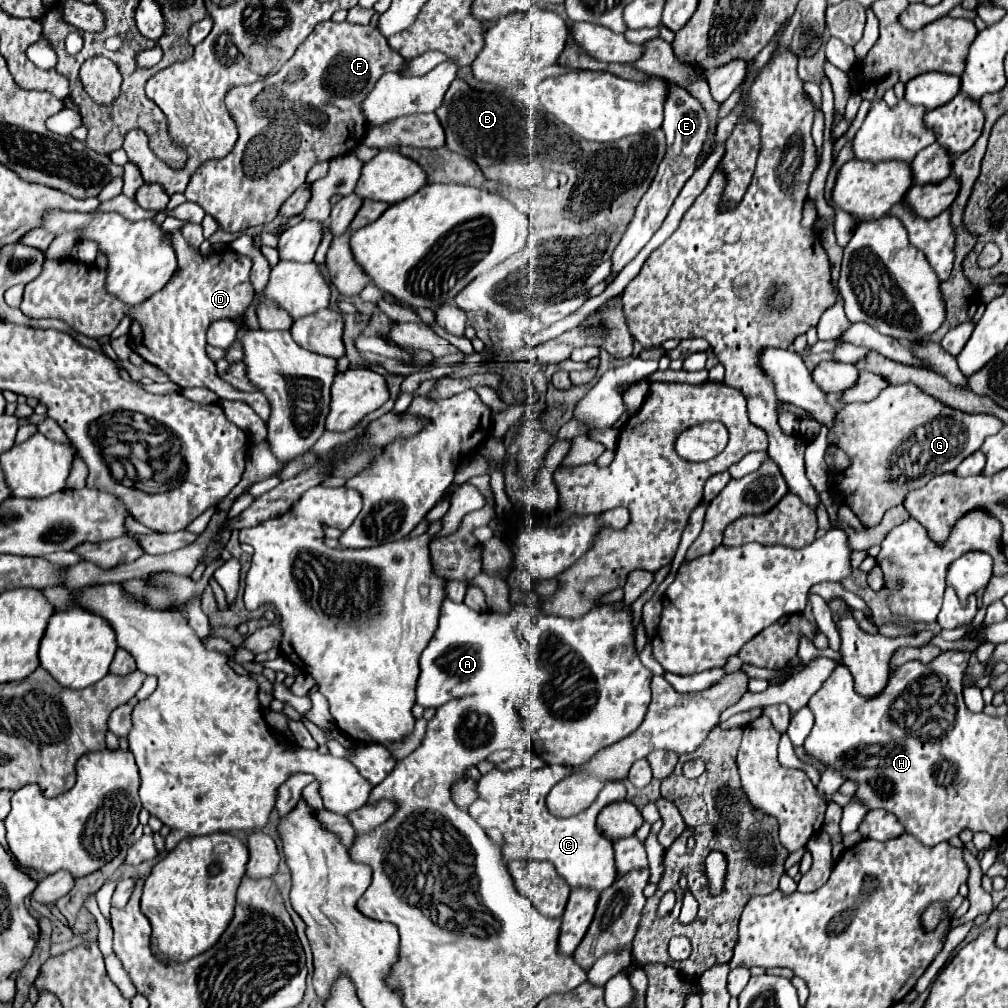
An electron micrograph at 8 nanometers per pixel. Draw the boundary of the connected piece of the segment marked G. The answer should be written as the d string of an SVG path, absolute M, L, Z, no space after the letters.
M914 384L888 386L870 402L846 404L828 434L828 442L842 448L852 464L834 476L832 486L864 526L880 524L884 512L902 504L908 490L924 486L932 476L954 472L966 456L1004 424L992 414L966 414L928 396Z

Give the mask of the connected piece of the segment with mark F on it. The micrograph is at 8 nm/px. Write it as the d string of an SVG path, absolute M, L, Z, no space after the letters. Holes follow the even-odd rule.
M332 20L318 24L314 32L304 40L296 54L272 76L266 76L260 82L232 88L225 97L226 108L234 120L238 139L236 146L227 156L220 159L206 161L190 178L190 184L184 192L188 202L196 202L198 206L204 208L206 214L210 214L222 230L226 232L244 232L252 226L260 226L266 222L272 222L282 204L298 190L304 180L306 172L318 164L318 162L330 162L336 156L344 156L352 152L356 146L362 144L364 134L366 134L366 118L360 108L368 92L374 88L376 80L386 74L386 72L402 72L406 68L406 60L388 46L386 38L382 32L368 24L350 24L342 22L336 24ZM254 138L262 138L260 142L260 162L272 162L270 174L264 172L260 166L257 174L248 174L246 168L254 168Z

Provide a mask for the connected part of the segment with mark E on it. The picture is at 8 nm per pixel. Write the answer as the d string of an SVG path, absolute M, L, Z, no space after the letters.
M676 86L668 88L666 100L664 100L664 124L662 124L662 130L666 132L666 140L668 140L668 152L658 168L656 180L652 182L650 190L642 196L642 200L636 208L636 216L632 218L632 224L628 226L628 232L624 234L624 240L618 244L616 252L612 254L612 272L606 278L608 284L648 244L648 240L654 236L654 232L662 226L662 222L664 222L670 206L674 204L676 196L680 194L682 186L696 170L696 160L708 138L708 124L710 124L710 118L708 118L708 114L704 114L704 108L696 98L690 98L690 94L686 90L680 90Z

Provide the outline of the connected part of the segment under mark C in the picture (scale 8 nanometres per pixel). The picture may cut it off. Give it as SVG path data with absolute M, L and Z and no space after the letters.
M546 766L534 770L530 776L530 784L522 794L518 810L510 812L510 830L518 836L514 846L508 846L504 852L506 860L510 858L530 858L530 860L546 860L552 862L558 874L570 884L570 888L608 888L616 878L618 870L614 864L614 850L612 842L596 830L596 816L598 812L608 806L610 802L620 802L626 798L626 788L622 782L606 782L600 790L594 804L570 818L552 816L546 808L546 794L552 790L554 784L576 772L574 766Z

